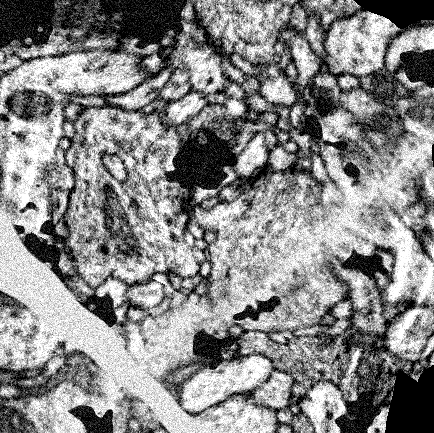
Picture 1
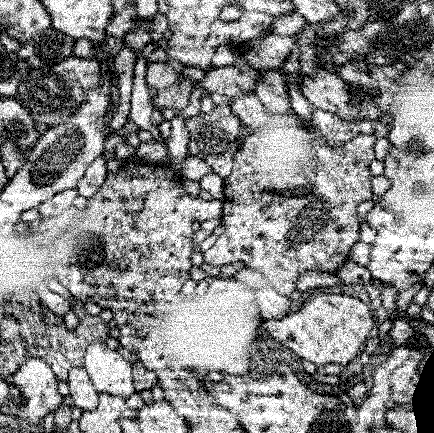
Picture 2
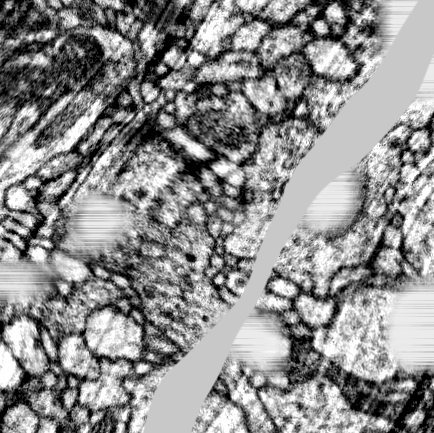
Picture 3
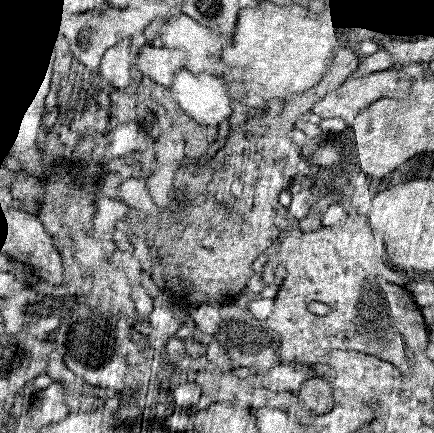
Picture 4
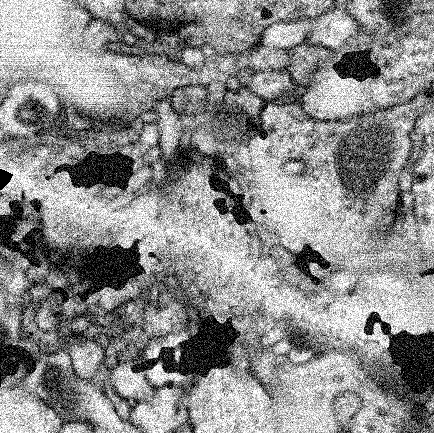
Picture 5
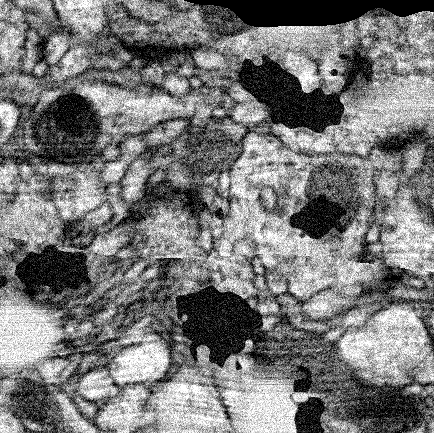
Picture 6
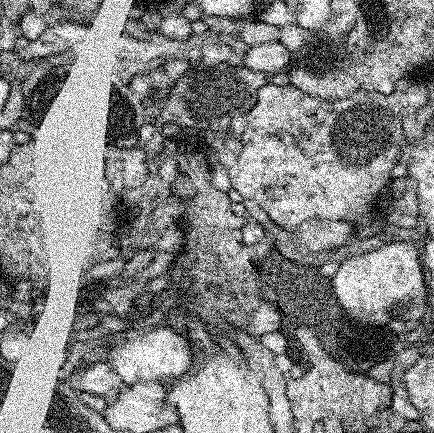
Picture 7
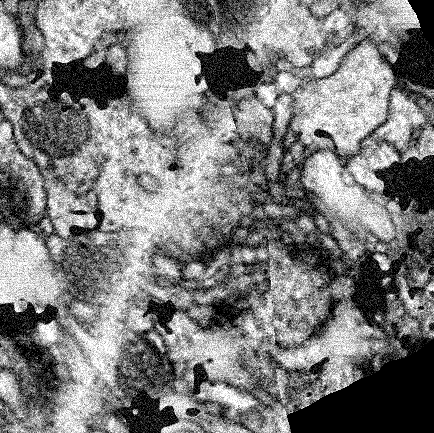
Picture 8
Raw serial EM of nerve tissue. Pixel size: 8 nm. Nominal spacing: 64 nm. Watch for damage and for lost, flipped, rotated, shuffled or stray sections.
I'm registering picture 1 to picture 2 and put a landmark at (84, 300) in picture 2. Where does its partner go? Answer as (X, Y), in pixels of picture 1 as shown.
(296, 329)

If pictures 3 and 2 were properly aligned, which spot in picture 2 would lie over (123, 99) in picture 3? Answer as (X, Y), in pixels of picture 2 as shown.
(114, 131)

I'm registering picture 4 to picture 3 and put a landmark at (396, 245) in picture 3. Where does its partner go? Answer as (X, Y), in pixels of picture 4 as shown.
(433, 306)

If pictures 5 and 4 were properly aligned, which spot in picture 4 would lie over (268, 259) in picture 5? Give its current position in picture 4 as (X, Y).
(298, 217)

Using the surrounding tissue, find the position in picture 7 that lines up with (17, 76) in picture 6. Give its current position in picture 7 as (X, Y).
(0, 54)

